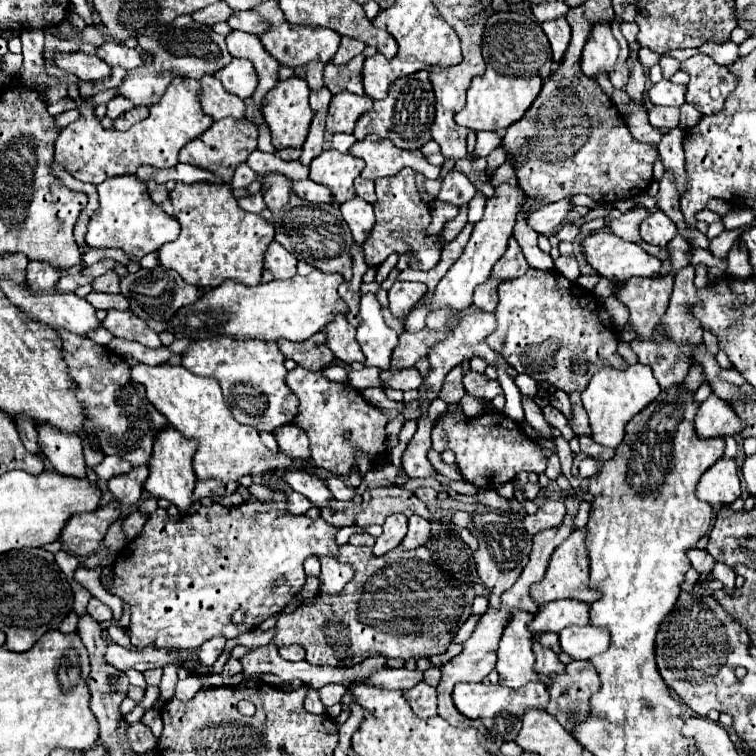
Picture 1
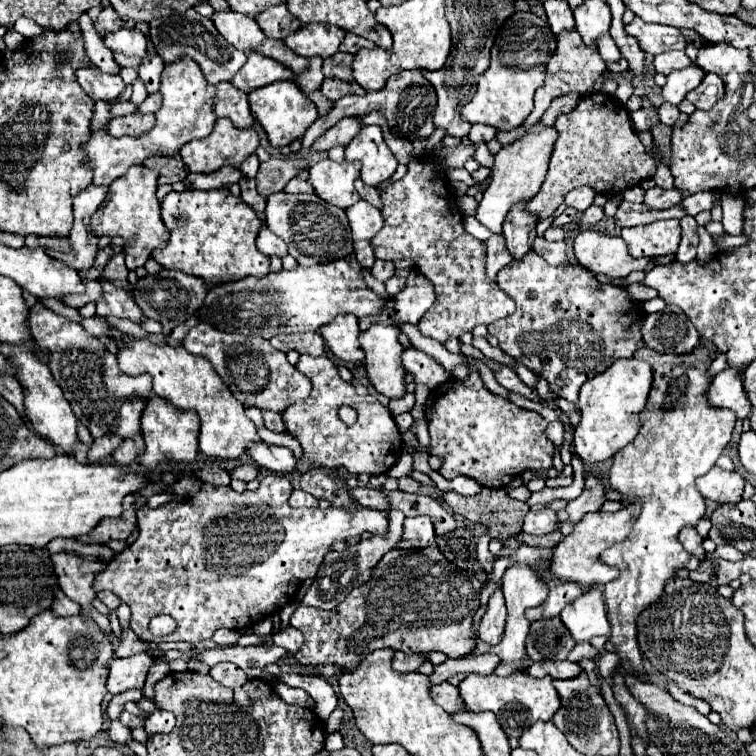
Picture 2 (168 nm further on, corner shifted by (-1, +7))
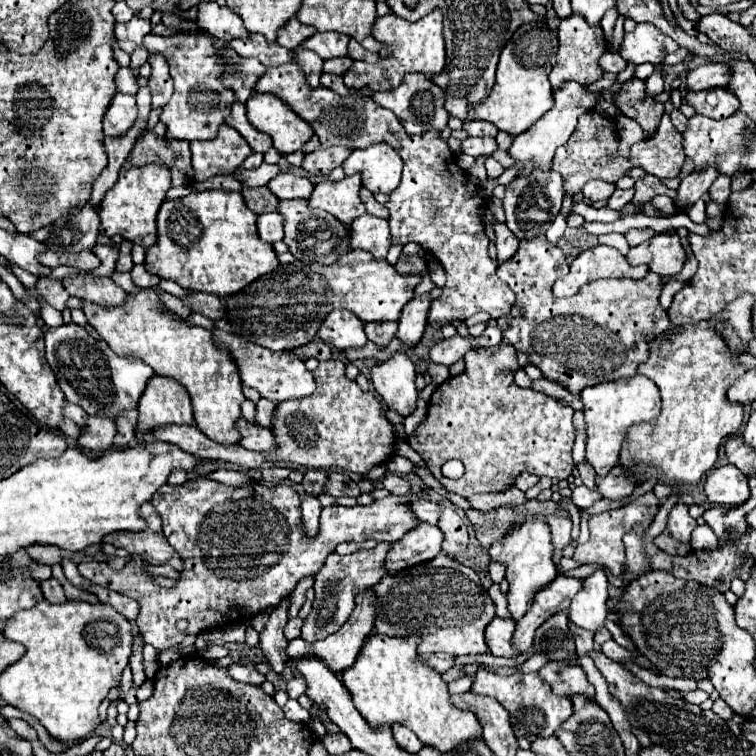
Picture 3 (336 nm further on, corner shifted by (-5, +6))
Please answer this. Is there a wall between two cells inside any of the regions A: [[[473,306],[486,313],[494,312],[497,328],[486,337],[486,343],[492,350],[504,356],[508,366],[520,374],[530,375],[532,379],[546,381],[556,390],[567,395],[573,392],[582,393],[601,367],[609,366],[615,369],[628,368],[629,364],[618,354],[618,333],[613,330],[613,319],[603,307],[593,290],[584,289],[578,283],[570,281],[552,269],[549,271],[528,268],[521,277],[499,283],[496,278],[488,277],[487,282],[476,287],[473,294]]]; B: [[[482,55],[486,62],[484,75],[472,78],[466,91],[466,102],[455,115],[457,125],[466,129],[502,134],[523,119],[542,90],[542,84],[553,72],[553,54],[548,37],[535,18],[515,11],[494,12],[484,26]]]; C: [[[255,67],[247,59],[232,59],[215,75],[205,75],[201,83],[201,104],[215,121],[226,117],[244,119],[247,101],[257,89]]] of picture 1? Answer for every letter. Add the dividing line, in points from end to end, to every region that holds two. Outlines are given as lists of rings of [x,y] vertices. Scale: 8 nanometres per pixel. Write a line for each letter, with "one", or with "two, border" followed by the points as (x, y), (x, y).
A: two, border (499, 283), (497, 287), (498, 300), (493, 311)
B: one
C: two, border (212, 76), (228, 92), (239, 96), (246, 102)

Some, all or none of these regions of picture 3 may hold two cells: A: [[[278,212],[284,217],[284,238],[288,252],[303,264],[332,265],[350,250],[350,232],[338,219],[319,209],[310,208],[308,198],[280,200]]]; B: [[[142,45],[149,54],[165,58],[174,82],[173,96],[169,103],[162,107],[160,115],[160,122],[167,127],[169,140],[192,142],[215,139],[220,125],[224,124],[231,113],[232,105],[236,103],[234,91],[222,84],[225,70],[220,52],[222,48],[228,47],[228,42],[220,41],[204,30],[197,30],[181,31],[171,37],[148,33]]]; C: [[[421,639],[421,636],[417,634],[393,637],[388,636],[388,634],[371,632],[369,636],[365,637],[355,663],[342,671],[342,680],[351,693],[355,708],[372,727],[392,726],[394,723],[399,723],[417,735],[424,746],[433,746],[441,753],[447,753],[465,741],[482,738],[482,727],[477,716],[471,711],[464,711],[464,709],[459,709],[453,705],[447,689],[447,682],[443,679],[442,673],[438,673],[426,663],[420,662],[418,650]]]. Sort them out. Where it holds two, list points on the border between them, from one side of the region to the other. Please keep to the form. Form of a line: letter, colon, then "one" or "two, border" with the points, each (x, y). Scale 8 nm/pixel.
A: one
B: one
C: one

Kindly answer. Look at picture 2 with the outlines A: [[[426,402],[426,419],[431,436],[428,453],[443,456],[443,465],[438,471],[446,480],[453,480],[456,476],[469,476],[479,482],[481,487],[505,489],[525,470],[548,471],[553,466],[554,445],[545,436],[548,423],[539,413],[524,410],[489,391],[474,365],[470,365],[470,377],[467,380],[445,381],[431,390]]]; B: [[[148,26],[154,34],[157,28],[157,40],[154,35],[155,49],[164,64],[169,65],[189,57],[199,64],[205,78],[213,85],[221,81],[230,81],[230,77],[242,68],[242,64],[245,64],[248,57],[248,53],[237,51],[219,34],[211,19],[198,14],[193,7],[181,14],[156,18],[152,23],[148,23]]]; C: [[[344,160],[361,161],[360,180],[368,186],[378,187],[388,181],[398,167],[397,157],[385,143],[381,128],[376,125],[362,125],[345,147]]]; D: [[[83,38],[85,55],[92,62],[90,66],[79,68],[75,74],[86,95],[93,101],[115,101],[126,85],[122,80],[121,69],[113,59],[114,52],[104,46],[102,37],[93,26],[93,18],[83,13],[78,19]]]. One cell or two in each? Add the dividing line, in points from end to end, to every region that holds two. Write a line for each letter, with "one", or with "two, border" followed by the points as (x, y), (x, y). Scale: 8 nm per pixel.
A: one
B: one
C: one
D: two, border (92, 64), (94, 63), (103, 70), (120, 74)

